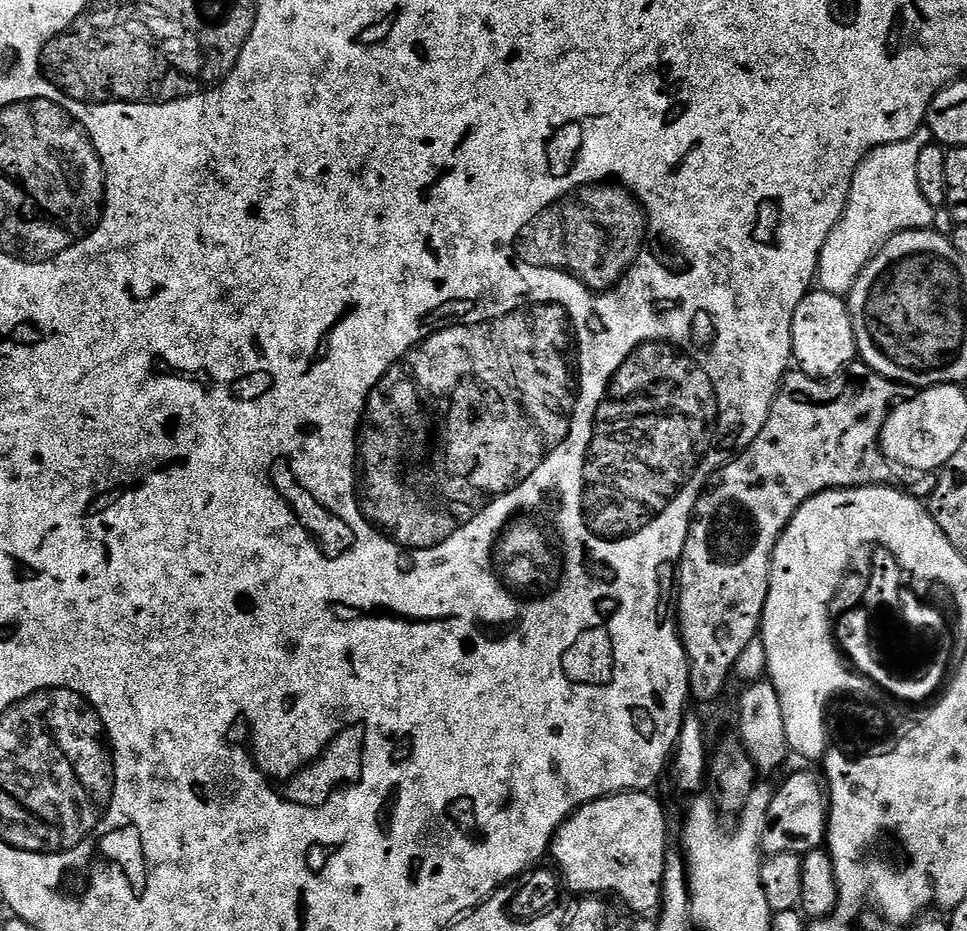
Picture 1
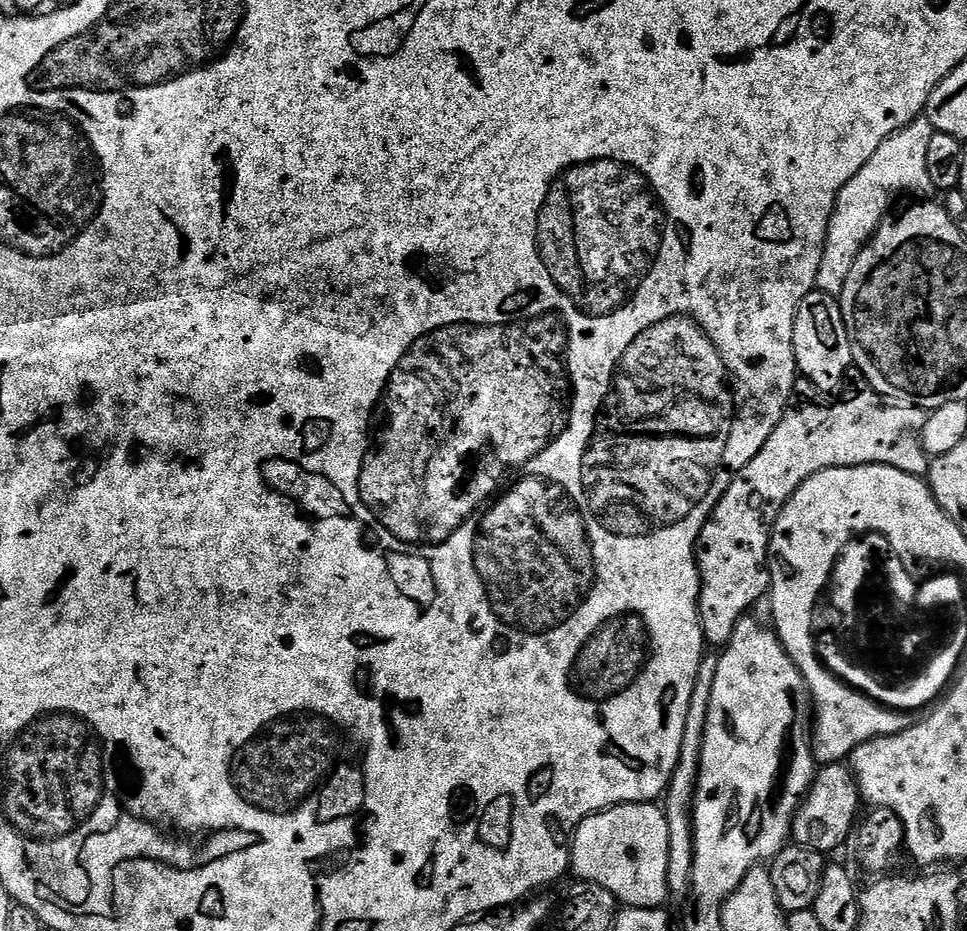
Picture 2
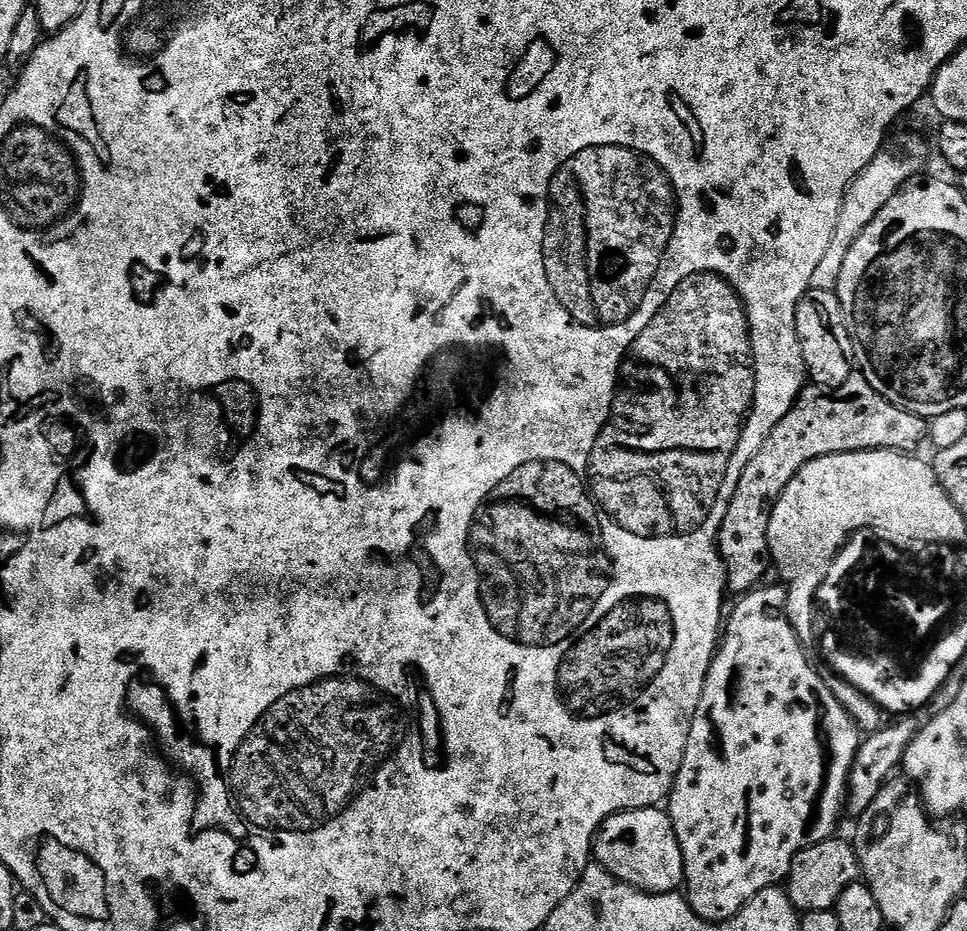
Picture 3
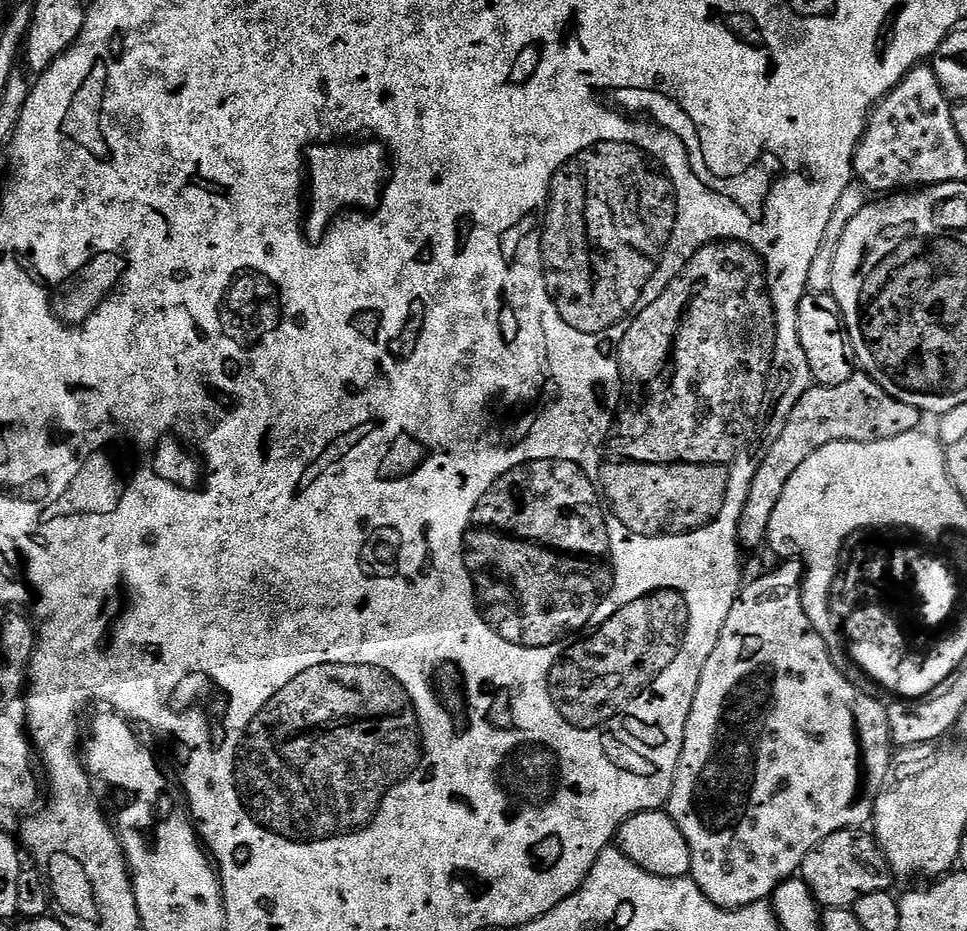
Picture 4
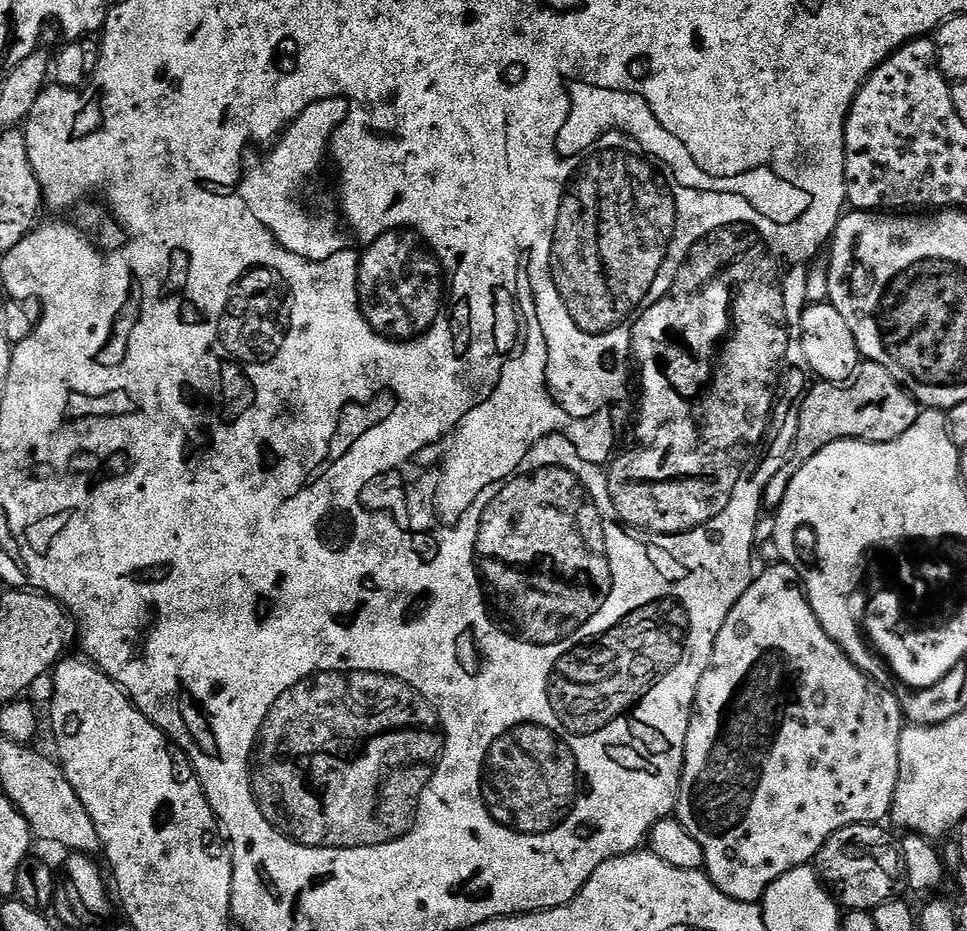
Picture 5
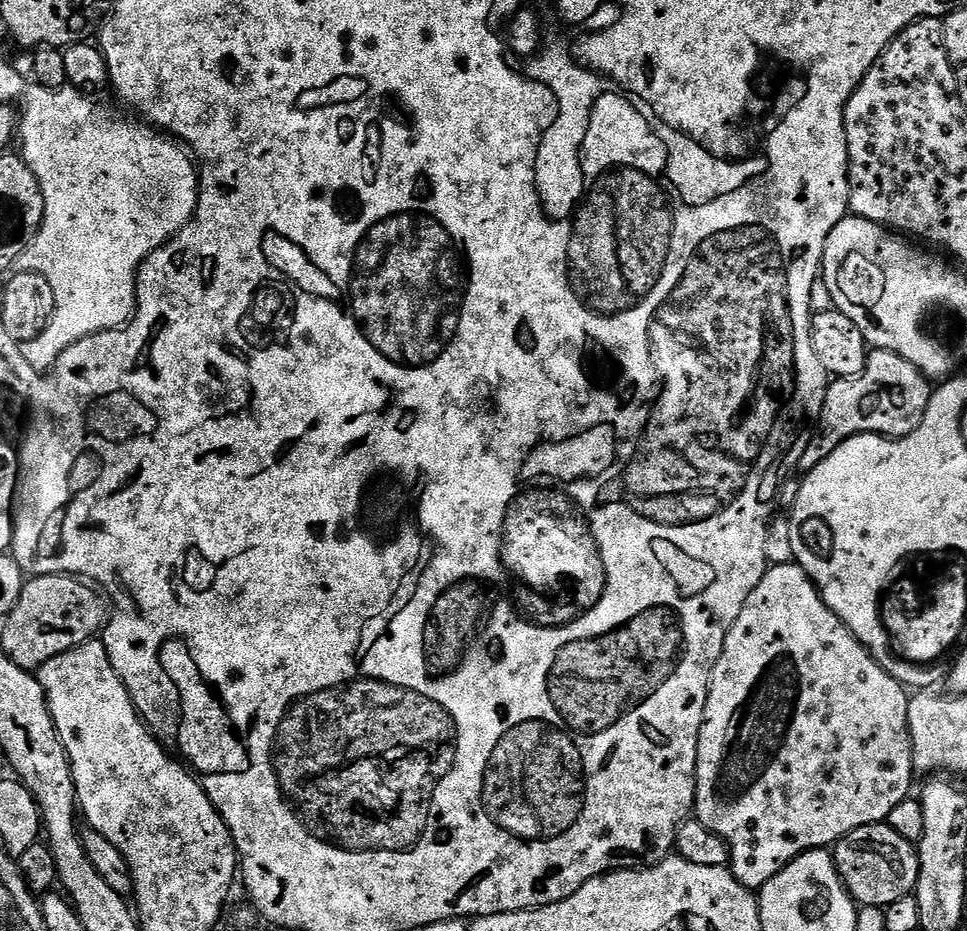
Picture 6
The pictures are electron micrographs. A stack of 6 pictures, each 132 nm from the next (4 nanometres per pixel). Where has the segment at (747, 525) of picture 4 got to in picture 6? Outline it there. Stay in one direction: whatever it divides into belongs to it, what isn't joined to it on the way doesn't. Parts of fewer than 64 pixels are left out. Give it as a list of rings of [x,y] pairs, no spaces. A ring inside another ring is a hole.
[[[869,351],[860,375],[836,378],[828,384],[819,421],[798,456],[801,473],[814,470],[818,462],[825,460],[843,440],[852,436],[899,438],[918,430],[933,391],[928,377],[906,362],[906,358],[893,352]]]

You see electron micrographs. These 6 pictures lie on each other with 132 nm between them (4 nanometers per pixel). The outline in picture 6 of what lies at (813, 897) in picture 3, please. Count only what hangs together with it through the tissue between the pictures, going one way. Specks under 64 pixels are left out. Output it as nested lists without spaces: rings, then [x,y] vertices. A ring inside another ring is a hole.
[[[886,822],[862,826],[846,834],[834,845],[831,854],[836,862],[836,869],[840,875],[840,881],[844,884],[844,889],[852,895],[852,899],[860,908],[874,906],[886,909],[890,906],[890,902],[898,902],[898,898],[906,898],[915,893],[920,873],[920,854],[917,845],[911,840],[902,838],[902,834],[895,832]]]

